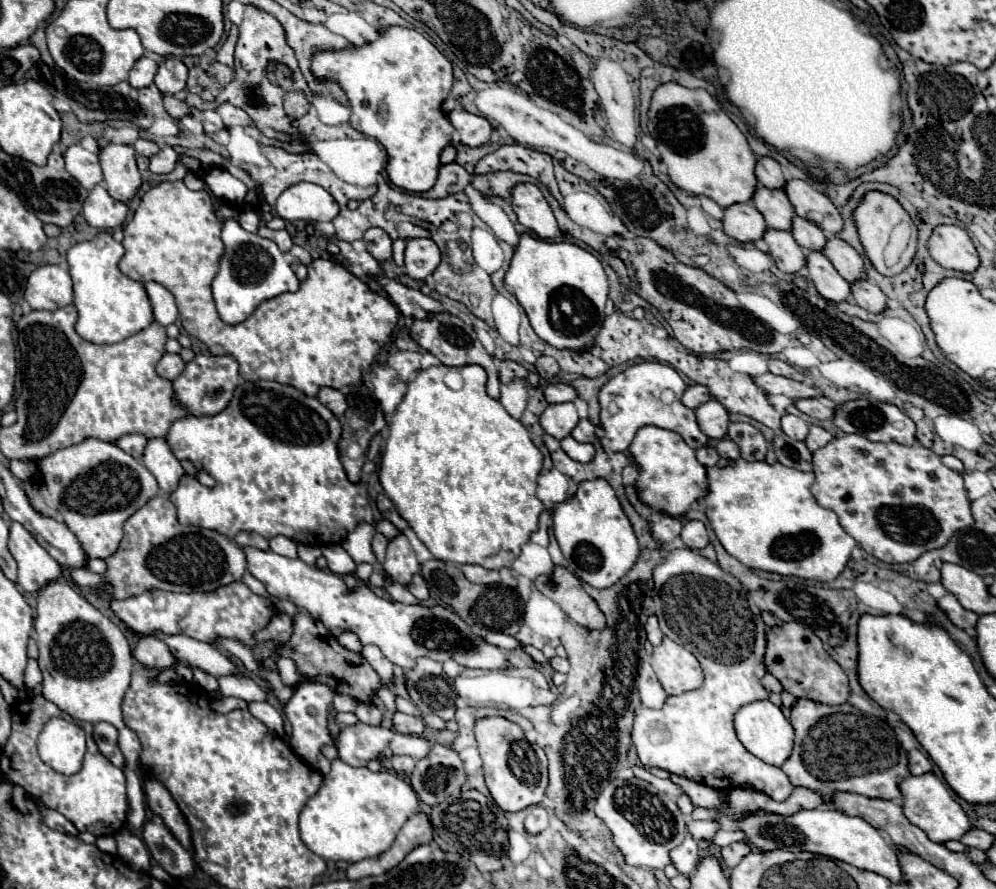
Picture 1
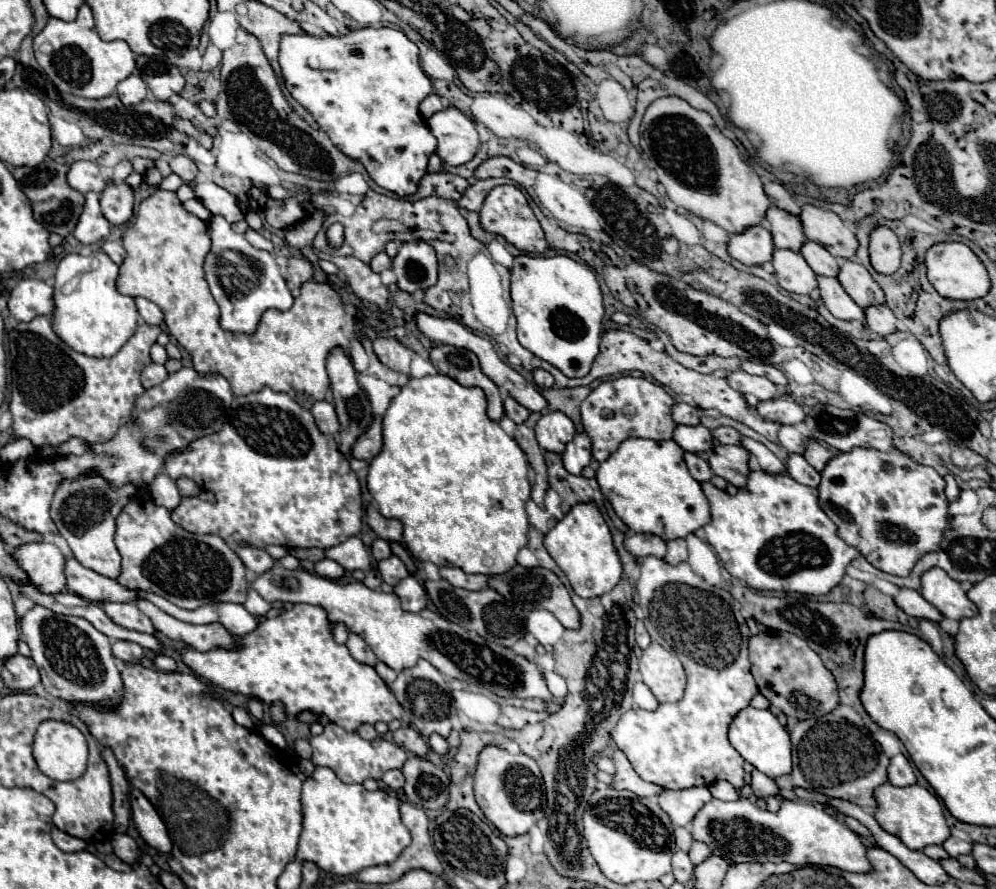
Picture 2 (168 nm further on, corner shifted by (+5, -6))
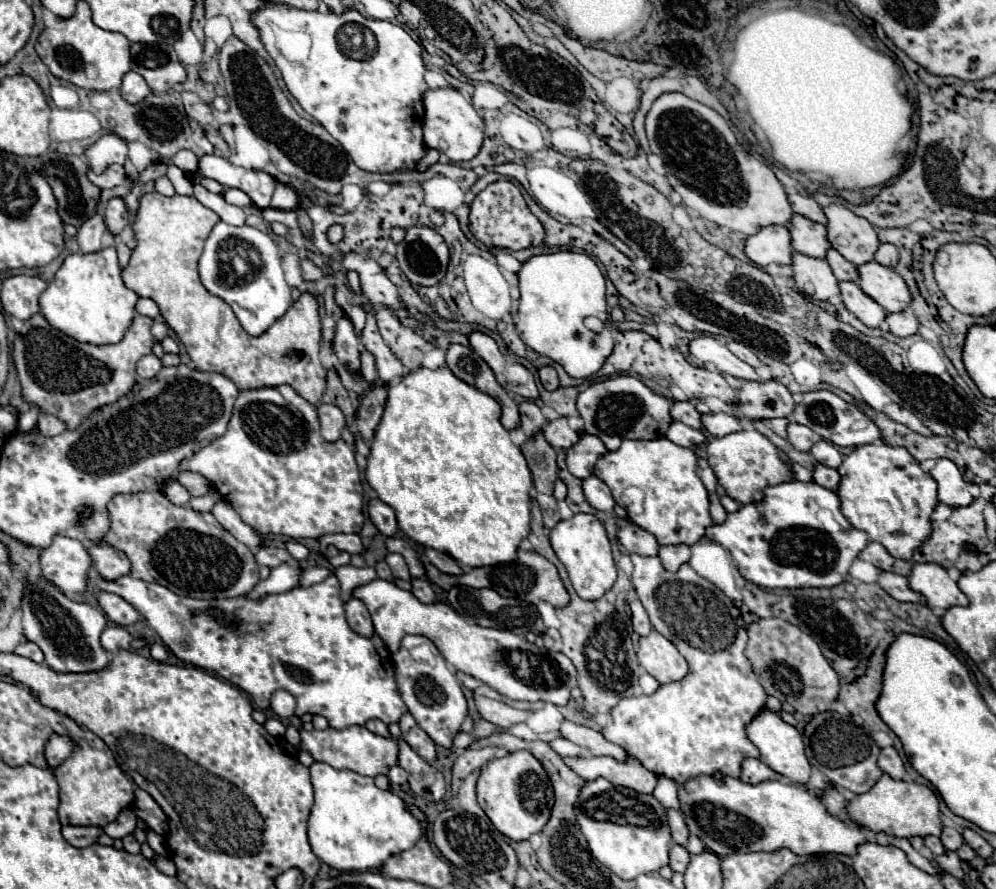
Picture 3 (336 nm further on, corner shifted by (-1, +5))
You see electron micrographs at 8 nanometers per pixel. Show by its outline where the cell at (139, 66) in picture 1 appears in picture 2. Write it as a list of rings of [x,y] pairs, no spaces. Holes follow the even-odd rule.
[[[129,75],[117,85],[117,97],[123,105],[135,105],[141,103],[147,97],[147,85],[137,75]]]

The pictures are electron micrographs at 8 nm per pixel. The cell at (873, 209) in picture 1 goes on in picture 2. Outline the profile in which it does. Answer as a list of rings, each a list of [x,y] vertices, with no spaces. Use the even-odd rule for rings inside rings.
[[[877,227],[871,233],[871,265],[877,273],[895,273],[901,263],[901,247],[899,241],[895,239],[895,233],[887,227]]]

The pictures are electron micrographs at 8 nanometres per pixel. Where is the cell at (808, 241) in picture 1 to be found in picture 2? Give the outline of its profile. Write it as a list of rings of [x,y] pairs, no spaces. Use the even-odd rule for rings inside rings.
[[[811,241],[805,243],[801,255],[805,257],[809,267],[817,275],[821,275],[821,277],[837,277],[839,275],[837,259],[825,247],[819,247],[819,243],[811,243]]]

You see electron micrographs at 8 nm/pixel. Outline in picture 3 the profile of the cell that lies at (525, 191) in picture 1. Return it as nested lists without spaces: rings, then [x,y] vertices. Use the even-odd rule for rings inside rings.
[[[497,180],[475,196],[471,204],[469,224],[471,224],[469,226],[471,232],[487,248],[499,246],[499,248],[509,248],[509,250],[521,250],[529,246],[543,246],[543,238],[545,238],[543,224],[537,220],[537,216],[533,216],[521,190],[511,180]]]

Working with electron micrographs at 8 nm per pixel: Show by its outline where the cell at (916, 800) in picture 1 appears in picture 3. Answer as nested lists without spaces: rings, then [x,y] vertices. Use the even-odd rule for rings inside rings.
[[[881,776],[877,784],[865,792],[855,796],[847,804],[849,816],[859,824],[873,832],[887,832],[897,838],[911,838],[911,836],[941,836],[943,822],[939,812],[939,800],[937,794],[917,782],[905,782],[905,780],[893,780],[891,776]]]

